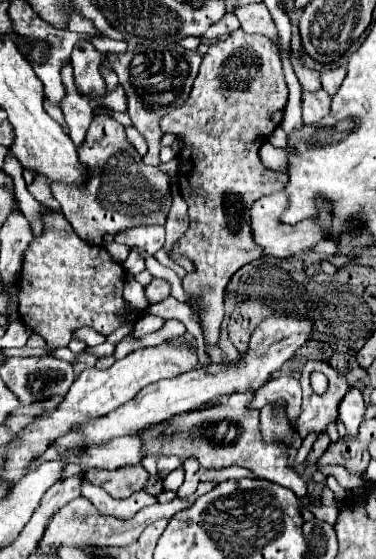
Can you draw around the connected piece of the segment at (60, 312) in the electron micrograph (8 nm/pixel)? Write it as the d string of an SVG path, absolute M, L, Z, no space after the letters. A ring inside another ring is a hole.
M44 210L42 222L44 222L42 236L32 238L30 246L24 250L24 264L18 280L18 306L20 306L20 318L24 320L24 324L30 326L30 330L34 330L36 334L40 334L50 348L62 348L62 346L68 346L74 330L82 326L90 326L104 336L114 332L122 324L116 318L118 310L126 312L126 318L124 318L126 322L134 322L138 314L122 298L124 268L110 258L108 250L104 246L94 246L84 242L62 214Z

